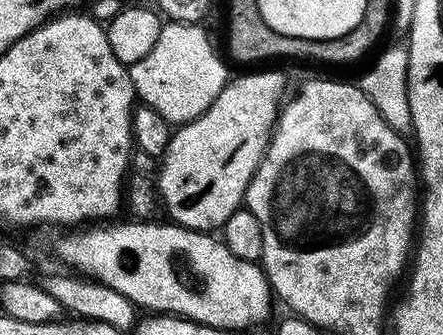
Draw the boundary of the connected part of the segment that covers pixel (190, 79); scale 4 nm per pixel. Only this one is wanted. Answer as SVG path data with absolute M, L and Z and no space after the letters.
M164 21L161 36L157 36L157 44L153 44L149 56L141 56L141 60L137 60L129 68L136 99L159 113L170 124L192 122L194 118L204 114L228 84L227 66L219 59L210 36L202 30L203 28L202 25L189 22Z

